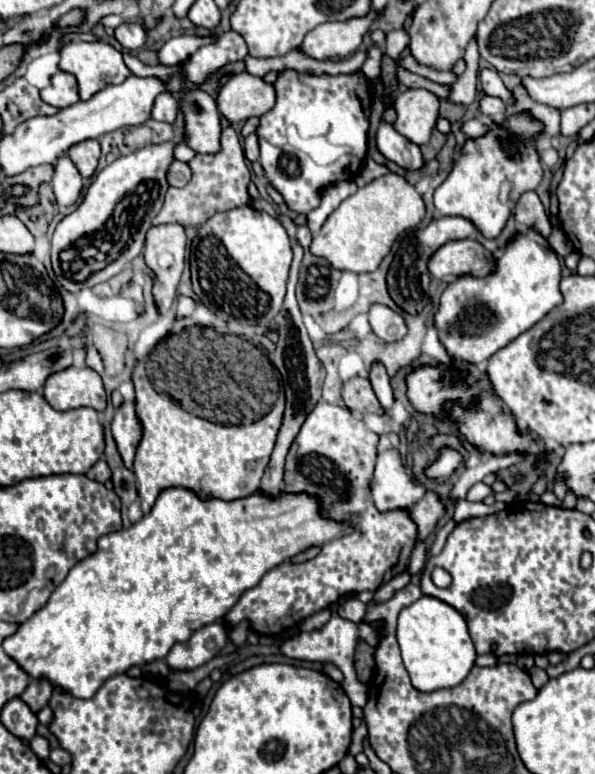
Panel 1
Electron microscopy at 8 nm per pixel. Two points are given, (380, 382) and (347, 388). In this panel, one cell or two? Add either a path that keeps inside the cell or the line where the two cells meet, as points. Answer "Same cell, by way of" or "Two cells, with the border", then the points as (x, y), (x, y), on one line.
Two cells, with the border (369, 378), (374, 393), (376, 394), (378, 401), (380, 401), (385, 411)

